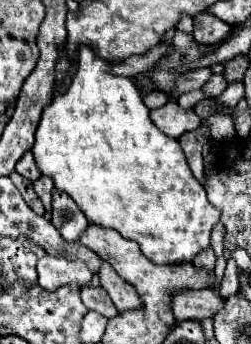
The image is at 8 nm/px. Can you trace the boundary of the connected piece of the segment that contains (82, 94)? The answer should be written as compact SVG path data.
M86 45L79 47L77 73L65 87L63 77L71 61L65 53L57 63L57 83L53 101L43 109L41 123L35 133L33 155L43 175L51 177L59 191L73 197L89 223L111 227L125 239L137 241L141 253L157 265L191 263L195 255L211 247L211 231L219 223L221 211L207 201L203 185L193 177L181 145L167 137L149 119L149 109L143 105L141 93L127 77L115 77L107 69L107 61L95 57Z

